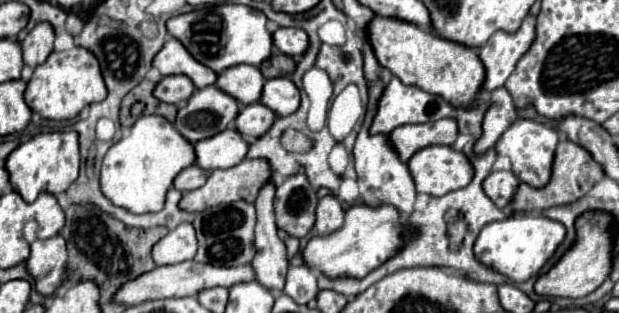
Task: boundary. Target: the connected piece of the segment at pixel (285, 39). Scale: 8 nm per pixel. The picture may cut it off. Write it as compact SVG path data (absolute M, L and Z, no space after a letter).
M281 27L273 33L273 45L275 45L275 49L279 49L285 55L301 57L309 47L309 37L299 27Z

